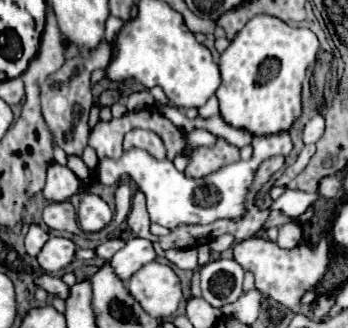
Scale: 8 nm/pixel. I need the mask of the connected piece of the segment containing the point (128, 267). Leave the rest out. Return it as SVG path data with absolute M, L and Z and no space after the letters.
M128 239L126 245L110 259L110 265L114 273L120 277L120 281L128 281L142 265L148 261L154 261L156 253L152 249L152 243L148 239Z

